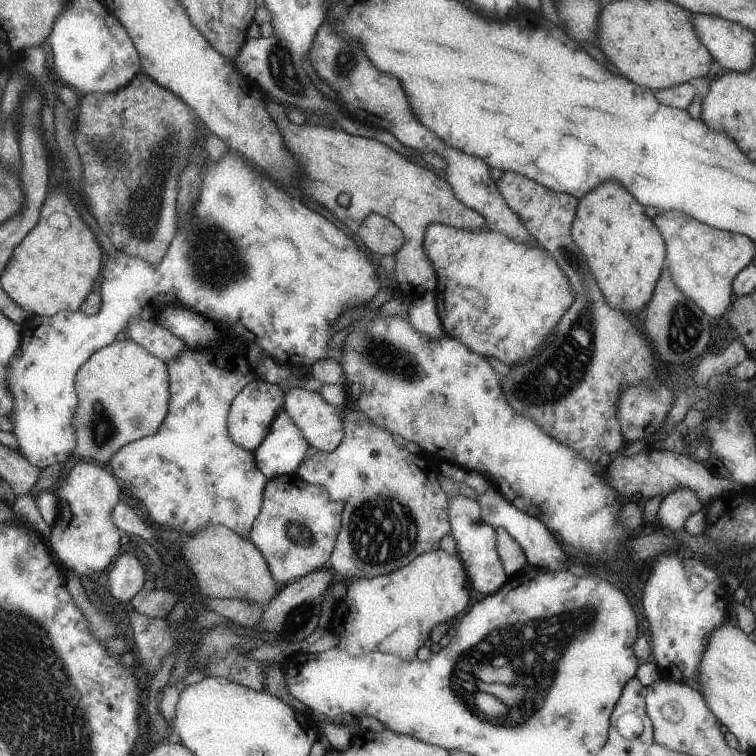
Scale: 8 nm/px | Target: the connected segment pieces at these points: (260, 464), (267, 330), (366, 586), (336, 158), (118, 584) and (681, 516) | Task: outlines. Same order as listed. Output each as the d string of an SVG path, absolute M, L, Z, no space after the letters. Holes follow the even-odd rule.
M281 408L267 436L253 451L253 458L257 470L268 480L283 474L293 475L310 453L309 442Z
M225 152L219 156L215 162L205 161L203 162L203 176L201 176L201 188L199 188L199 194L193 202L193 208L187 212L187 216L176 220L176 233L173 234L173 240L169 245L169 248L165 250L165 256L161 258L161 262L157 264L149 264L145 260L139 260L139 258L131 258L131 256L125 256L121 254L119 250L113 252L111 256L107 257L105 266L101 268L101 284L99 287L102 305L101 310L97 314L86 315L81 311L68 311L62 310L57 314L50 317L32 317L23 325L24 338L20 346L18 355L13 358L11 366L9 366L9 384L11 384L11 392L13 392L13 398L15 398L15 408L13 408L13 414L9 414L9 419L15 424L15 430L13 434L17 436L19 440L18 451L29 459L29 462L44 469L51 464L66 462L70 460L70 454L73 452L73 446L76 445L76 431L73 430L73 410L76 409L77 396L75 389L75 376L77 369L92 356L96 350L103 348L111 344L115 340L114 336L117 332L124 332L127 328L129 320L133 318L139 318L139 320L153 321L156 319L157 314L165 308L165 306L181 306L181 308L187 308L193 312L197 312L200 315L204 315L206 319L213 322L221 322L226 326L231 326L237 336L244 336L246 342L254 342L262 352L269 356L275 362L283 364L283 366L295 366L295 367L308 367L317 359L333 359L337 356L341 356L341 348L329 348L329 326L331 322L345 310L349 310L355 307L361 307L368 301L371 303L374 300L382 298L382 293L377 290L377 280L373 276L373 266L365 260L363 256L364 252L359 252L359 247L355 248L355 244L351 242L349 244L349 238L339 232L339 229L333 230L333 224L327 222L324 217L320 216L317 212L311 211L299 202L296 197L291 198L288 193L278 186L276 183L271 182L271 179L265 178L263 174L259 174L255 168L251 168L243 158L231 154L231 152Z
M439 548L420 554L409 564L397 568L388 575L347 581L345 599L340 603L335 602L327 629L339 637L339 643L335 648L345 650L349 656L361 656L375 650L409 662L415 658L415 650L421 646L421 640L425 642L425 638L431 636L429 632L432 632L436 625L461 614L461 610L469 604L469 594L469 579L457 552L449 554Z
M271 99L267 110L281 131L285 148L299 162L303 176L297 182L297 188L301 190L302 196L322 204L351 232L357 232L361 222L371 213L384 215L400 228L405 241L394 254L394 270L391 275L403 296L417 298L425 292L433 291L436 285L433 266L425 259L425 252L418 248L419 237L424 229L437 223L465 231L485 229L485 219L481 214L457 199L444 178L410 162L407 157L385 146L385 143L353 136L333 127L289 124L281 104ZM341 192L351 196L345 208L336 200Z
M123 552L106 574L111 596L122 603L129 601L141 590L143 582L148 578L145 572L147 568L140 564L139 558L133 558L129 552Z
M679 486L677 490L669 492L661 499L656 511L657 522L661 528L677 533L683 528L685 519L700 510L702 506L699 498L691 490Z

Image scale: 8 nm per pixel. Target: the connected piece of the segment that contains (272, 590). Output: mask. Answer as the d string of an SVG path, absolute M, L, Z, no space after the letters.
M209 524L191 536L182 537L181 543L181 553L196 578L201 596L247 600L263 608L277 594L280 585L269 574L263 555L248 538L241 538L233 530Z

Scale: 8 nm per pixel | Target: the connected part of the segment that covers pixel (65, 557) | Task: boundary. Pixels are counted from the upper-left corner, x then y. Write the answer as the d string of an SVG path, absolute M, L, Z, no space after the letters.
M83 459L74 461L68 467L58 486L61 516L52 526L51 546L59 560L69 571L79 577L99 573L117 556L119 550L119 530L111 522L111 510L119 500L117 480L107 474L99 464L85 462Z

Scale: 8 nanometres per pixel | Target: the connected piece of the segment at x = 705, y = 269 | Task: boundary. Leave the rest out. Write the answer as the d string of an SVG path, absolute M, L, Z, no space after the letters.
M681 212L657 214L653 222L657 222L657 230L665 234L665 246L669 246L665 262L675 288L683 292L683 296L687 296L709 318L721 318L725 310L730 308L733 278L755 256L753 242L741 234L707 226Z

